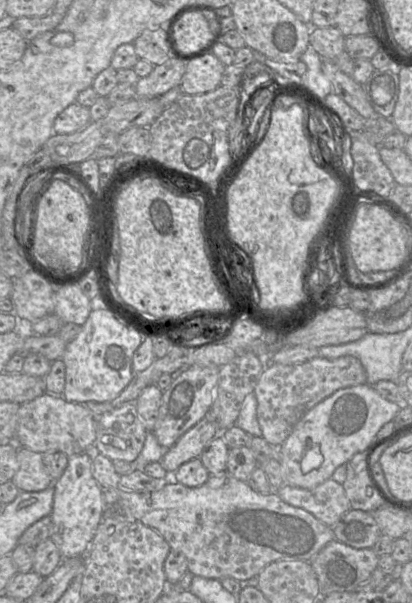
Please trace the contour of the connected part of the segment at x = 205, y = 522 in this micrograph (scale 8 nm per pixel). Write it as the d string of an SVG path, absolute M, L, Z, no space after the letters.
M225 471L210 475L209 479L197 487L187 487L171 478L157 491L133 492L121 487L104 491L107 506L119 506L128 518L133 518L157 531L170 545L171 550L181 552L187 558L188 571L195 576L211 579L234 578L247 581L272 562L280 560L311 559L334 539L330 527L308 511L284 502L276 493L259 493L246 481Z

